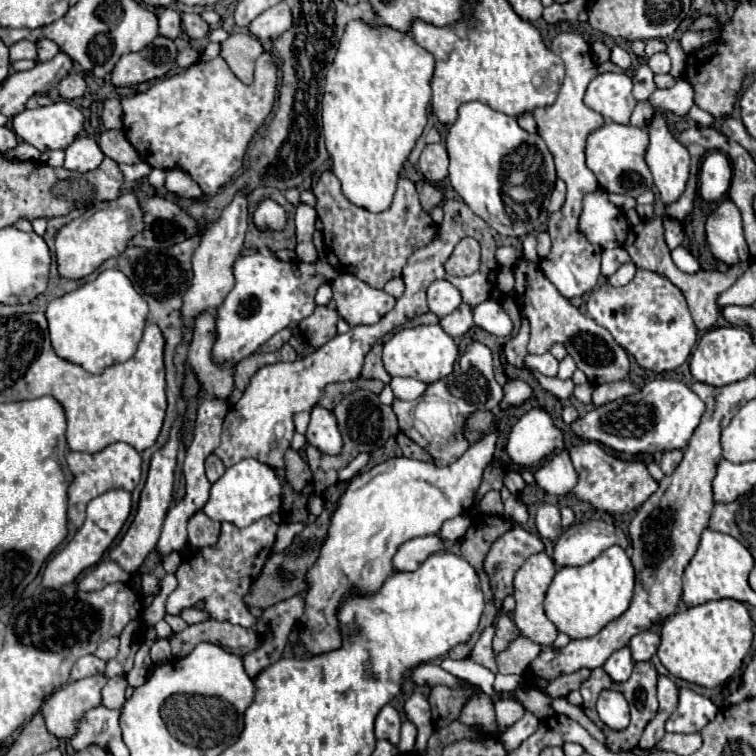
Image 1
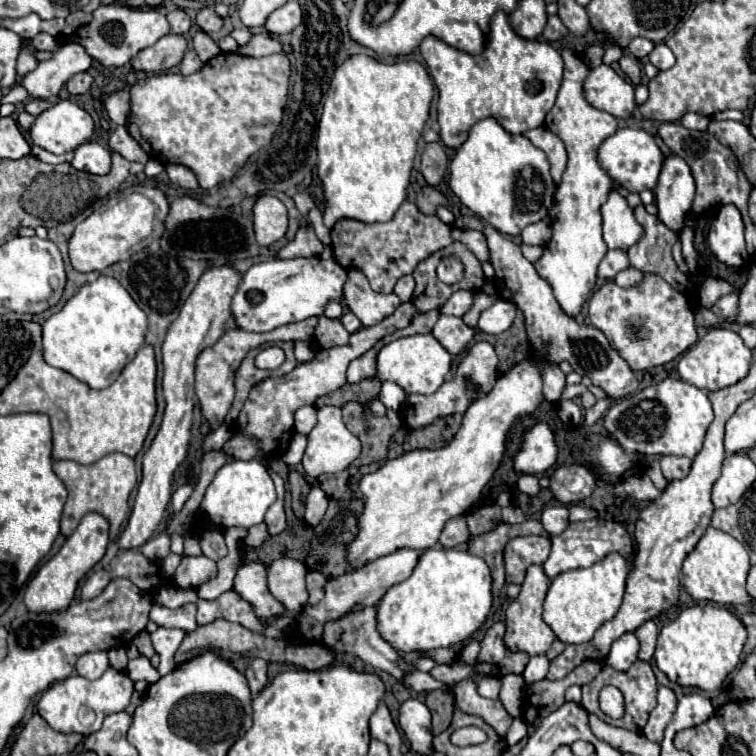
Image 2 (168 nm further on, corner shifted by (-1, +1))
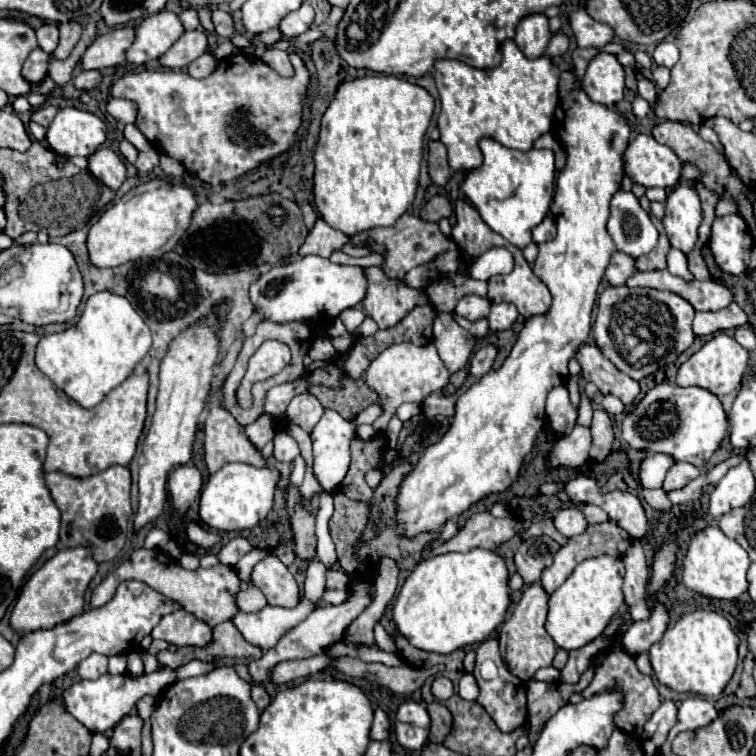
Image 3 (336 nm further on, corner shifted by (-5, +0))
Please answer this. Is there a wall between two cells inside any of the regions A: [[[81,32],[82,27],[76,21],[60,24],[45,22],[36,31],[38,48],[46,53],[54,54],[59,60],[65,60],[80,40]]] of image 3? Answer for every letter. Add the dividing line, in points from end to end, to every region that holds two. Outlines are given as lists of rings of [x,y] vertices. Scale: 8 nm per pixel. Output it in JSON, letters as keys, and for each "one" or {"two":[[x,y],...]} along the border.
{"A":{"two":[[58,24],[59,34],[54,54]]}}

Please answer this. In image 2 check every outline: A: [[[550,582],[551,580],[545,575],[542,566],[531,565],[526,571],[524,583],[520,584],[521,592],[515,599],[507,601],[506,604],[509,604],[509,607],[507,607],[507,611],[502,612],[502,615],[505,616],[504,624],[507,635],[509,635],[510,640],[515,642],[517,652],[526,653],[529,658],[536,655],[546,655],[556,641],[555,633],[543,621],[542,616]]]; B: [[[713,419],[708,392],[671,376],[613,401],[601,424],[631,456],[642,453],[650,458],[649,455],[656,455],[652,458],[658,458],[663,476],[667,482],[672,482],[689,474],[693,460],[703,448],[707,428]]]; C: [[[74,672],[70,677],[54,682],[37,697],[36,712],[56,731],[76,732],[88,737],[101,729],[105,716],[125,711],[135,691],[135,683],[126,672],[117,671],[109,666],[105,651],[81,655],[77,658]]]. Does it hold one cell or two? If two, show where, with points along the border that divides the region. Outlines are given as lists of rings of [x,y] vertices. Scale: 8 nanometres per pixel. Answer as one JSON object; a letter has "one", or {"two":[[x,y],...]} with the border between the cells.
{"A":"one","B":{"two":[[657,457],[673,454],[677,456],[684,455],[692,460]]},"C":{"two":[[109,668],[96,678],[91,679],[75,673]]}}

